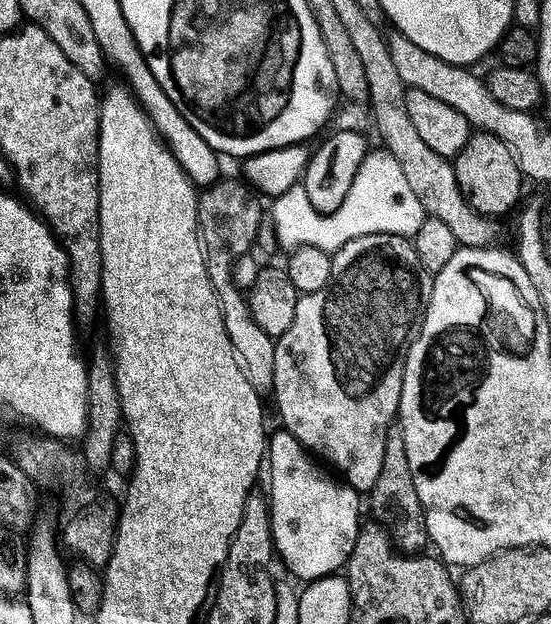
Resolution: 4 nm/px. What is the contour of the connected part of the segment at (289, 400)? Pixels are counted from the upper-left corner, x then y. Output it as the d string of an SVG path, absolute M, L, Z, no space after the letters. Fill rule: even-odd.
M366 235L362 239L354 239L346 243L332 258L332 281L322 291L306 293L301 296L298 303L298 315L294 315L294 323L286 335L276 341L276 354L274 355L274 375L271 388L276 389L276 409L284 420L283 428L290 435L304 445L304 448L315 455L321 462L329 461L347 484L351 485L361 495L371 494L372 488L378 483L378 474L382 471L382 459L386 459L386 443L388 431L393 428L400 411L402 387L404 386L404 372L408 362L408 352L416 341L424 323L426 312L426 273L421 268L419 253L415 244L409 238L398 235Z

